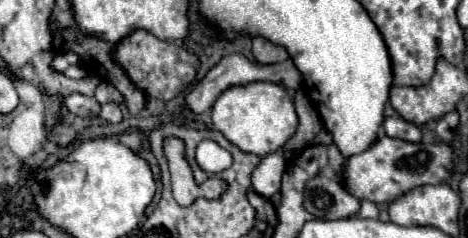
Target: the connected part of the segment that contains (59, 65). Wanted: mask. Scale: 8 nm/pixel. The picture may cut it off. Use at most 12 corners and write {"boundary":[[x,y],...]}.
{"boundary":[[73,52],[57,54],[51,60],[53,72],[65,72],[67,66],[79,64]]}

